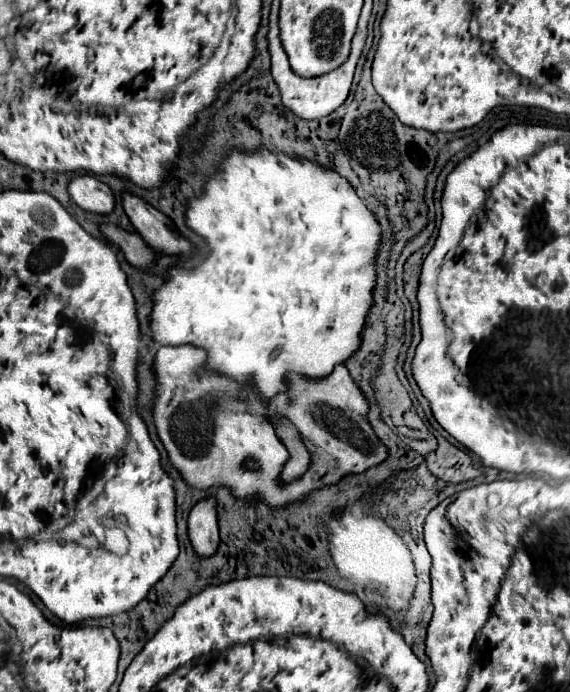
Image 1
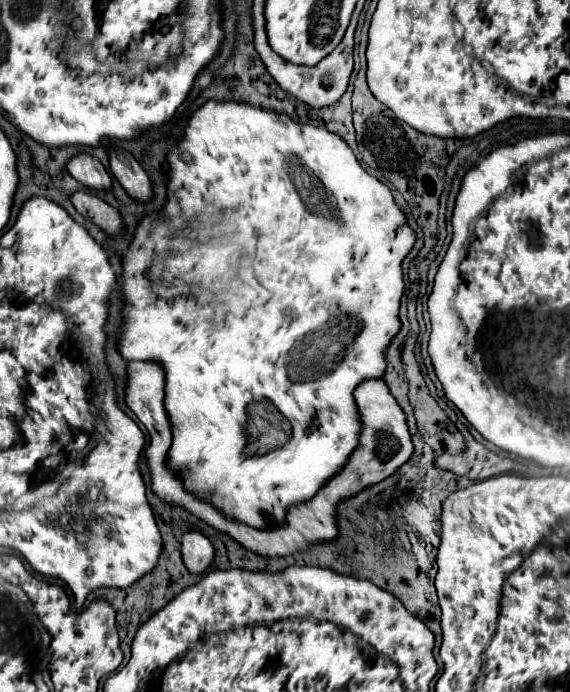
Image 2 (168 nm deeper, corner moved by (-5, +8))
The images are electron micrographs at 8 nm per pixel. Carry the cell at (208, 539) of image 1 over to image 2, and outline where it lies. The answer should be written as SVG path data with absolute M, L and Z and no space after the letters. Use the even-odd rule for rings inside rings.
M186 532L182 538L180 552L182 562L190 574L202 574L214 558L214 548L210 540L206 540L200 532Z

